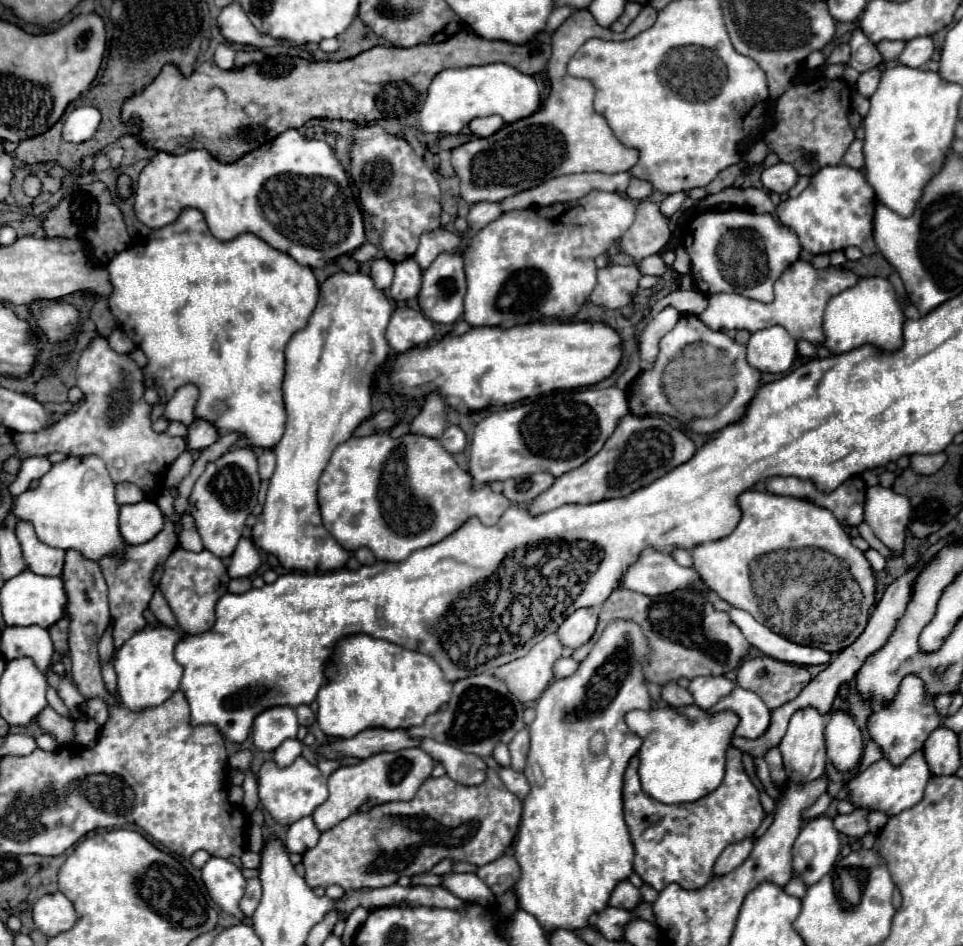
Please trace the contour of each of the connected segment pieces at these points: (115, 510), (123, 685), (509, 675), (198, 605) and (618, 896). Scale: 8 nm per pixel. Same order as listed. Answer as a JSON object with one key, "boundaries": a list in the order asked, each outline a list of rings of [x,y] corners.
{"boundaries":[[[[67,455],[63,461],[53,463],[53,467],[41,477],[39,487],[33,491],[25,491],[15,499],[13,513],[17,519],[31,521],[37,537],[59,549],[77,549],[85,553],[85,557],[93,557],[99,561],[105,553],[121,553],[123,539],[119,535],[119,505],[115,501],[115,483],[111,481],[105,463],[95,455]]],[[[145,627],[141,633],[135,633],[121,649],[115,653],[115,669],[117,669],[117,691],[125,707],[137,711],[145,707],[157,707],[171,697],[173,691],[179,689],[179,681],[183,675],[181,665],[177,665],[173,657],[173,645],[181,637],[181,631],[159,627]]],[[[549,633],[543,641],[535,643],[527,655],[497,667],[493,675],[503,681],[519,701],[535,701],[553,681],[553,663],[561,657],[561,651],[563,645],[557,633]]],[[[177,547],[163,565],[159,591],[165,595],[169,607],[173,609],[181,631],[203,633],[211,629],[215,621],[215,603],[221,595],[227,593],[227,583],[229,583],[227,567],[217,555],[213,555],[207,549],[203,549],[201,553],[193,553]]],[[[621,881],[613,893],[611,893],[611,899],[609,899],[609,905],[613,907],[619,907],[619,909],[635,909],[635,905],[641,901],[641,895],[639,895],[639,889],[635,885],[631,885],[629,881]]]]}

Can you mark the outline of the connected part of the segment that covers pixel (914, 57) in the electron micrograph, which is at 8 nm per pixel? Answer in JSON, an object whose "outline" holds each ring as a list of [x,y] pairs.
{"outline":[[[929,35],[923,37],[915,37],[911,41],[907,41],[905,51],[901,53],[899,61],[905,61],[905,65],[913,65],[913,67],[923,67],[931,55],[935,53],[935,41]]]}

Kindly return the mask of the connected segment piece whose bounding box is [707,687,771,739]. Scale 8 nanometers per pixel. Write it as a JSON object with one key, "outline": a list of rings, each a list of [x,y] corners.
{"outline":[[[735,687],[729,695],[721,697],[713,707],[707,709],[707,715],[715,715],[723,711],[731,711],[739,717],[739,723],[733,731],[735,737],[757,739],[767,731],[771,723],[771,711],[761,701],[761,697],[741,687]]]}

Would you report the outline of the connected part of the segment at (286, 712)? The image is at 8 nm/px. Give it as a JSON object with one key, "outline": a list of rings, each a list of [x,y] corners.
{"outline":[[[277,705],[255,717],[253,743],[261,751],[275,751],[285,739],[293,739],[297,729],[299,723],[295,709],[289,705]]]}

